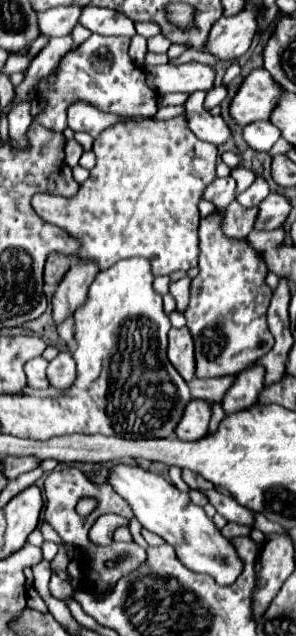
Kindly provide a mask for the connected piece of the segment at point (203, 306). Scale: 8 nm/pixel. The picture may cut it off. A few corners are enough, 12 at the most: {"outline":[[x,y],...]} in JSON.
{"outline":[[200,220],[188,330],[198,378],[238,374],[274,344],[268,266]]}

